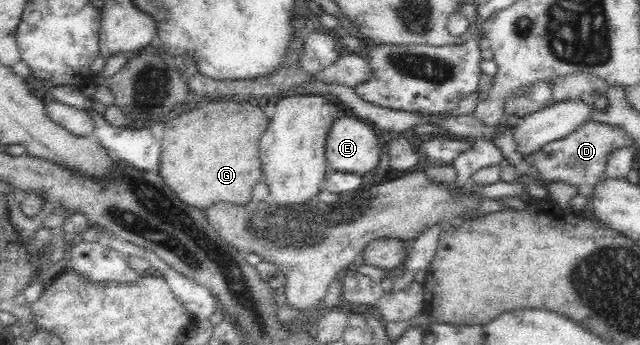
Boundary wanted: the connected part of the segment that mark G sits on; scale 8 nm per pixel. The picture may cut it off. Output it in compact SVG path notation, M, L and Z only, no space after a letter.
M211 100L204 107L177 112L164 124L158 172L179 201L203 213L218 201L231 205L248 205L252 201L254 185L262 173L258 159L260 139L270 125L261 103Z

